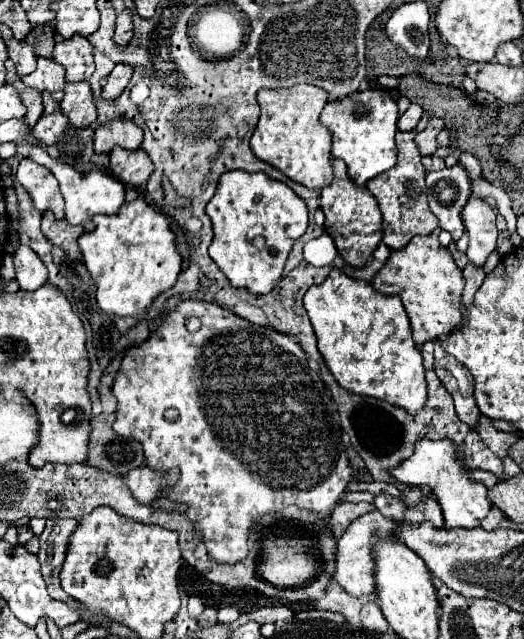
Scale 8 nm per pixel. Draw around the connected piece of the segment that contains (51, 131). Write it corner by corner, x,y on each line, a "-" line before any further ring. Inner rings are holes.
43,92
43,106
45,112
39,122
31,128
31,132
43,146
53,146
67,128
67,116
63,116
59,104
53,102
49,92

